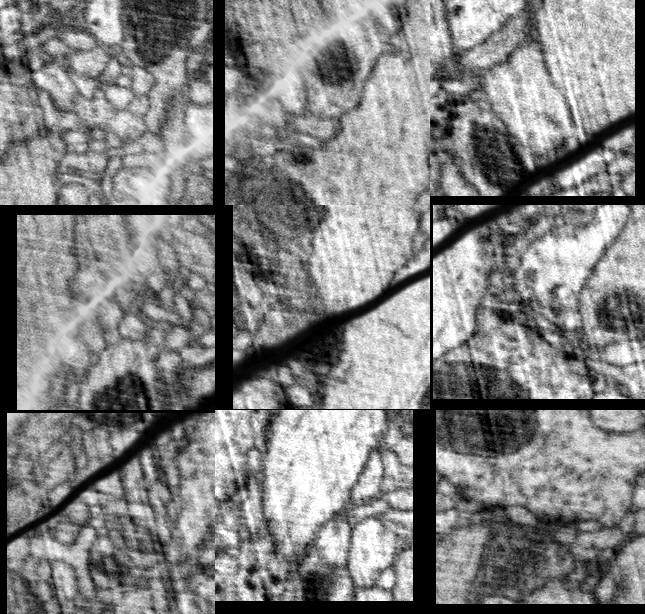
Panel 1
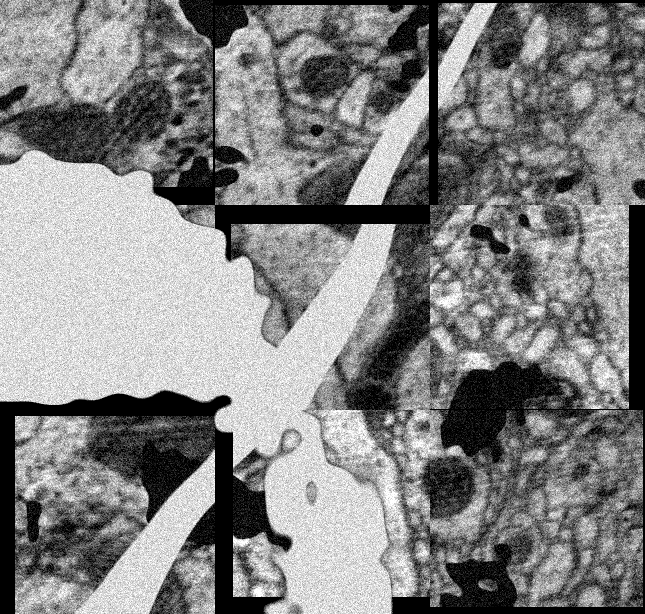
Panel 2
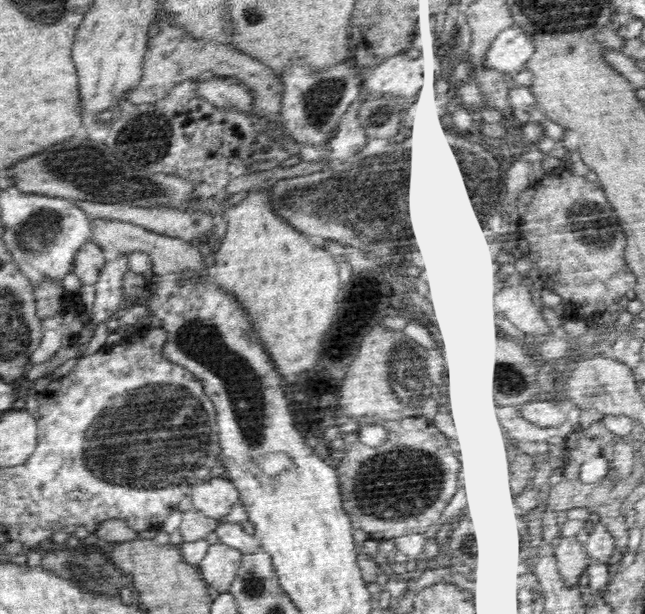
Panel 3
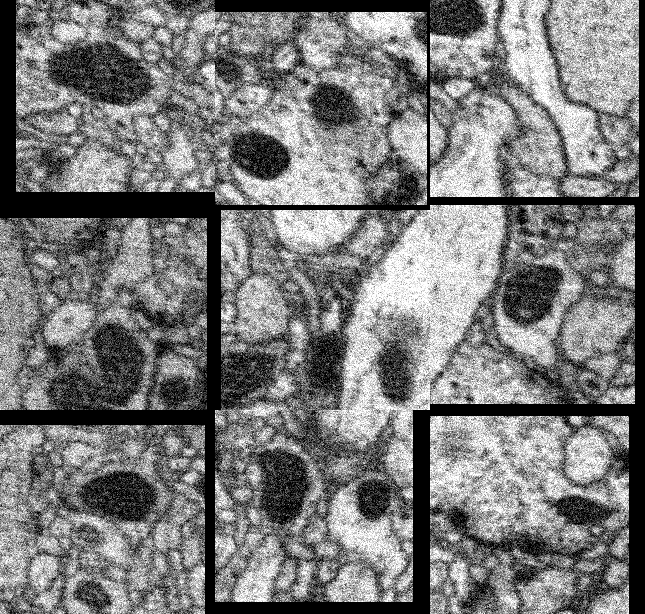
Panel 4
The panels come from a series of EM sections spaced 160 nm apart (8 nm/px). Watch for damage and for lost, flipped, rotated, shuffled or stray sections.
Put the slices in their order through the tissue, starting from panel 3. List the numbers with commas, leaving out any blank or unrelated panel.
3, 2, 1, 4

